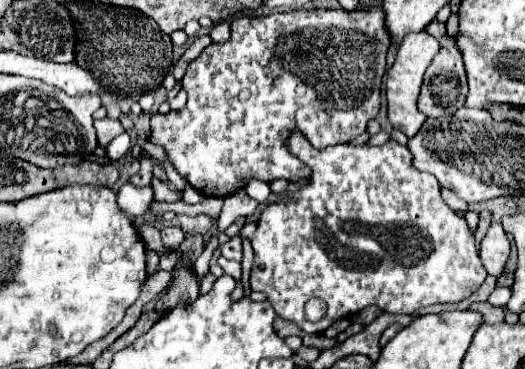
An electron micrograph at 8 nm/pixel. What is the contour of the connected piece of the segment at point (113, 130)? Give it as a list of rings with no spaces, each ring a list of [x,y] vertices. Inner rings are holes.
[[[104,118],[104,120],[94,120],[94,126],[96,126],[96,132],[98,132],[98,144],[102,148],[106,148],[118,134],[124,132],[122,124],[118,120],[112,120],[112,118]]]

